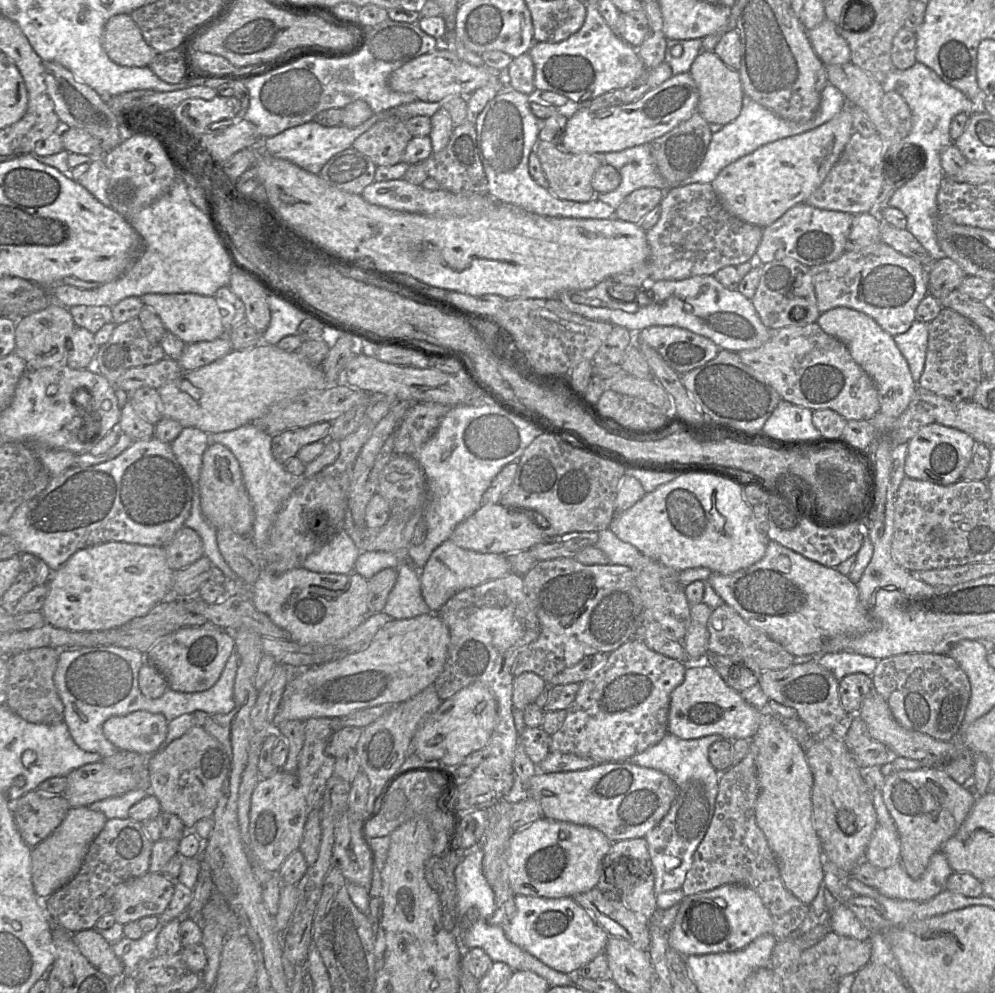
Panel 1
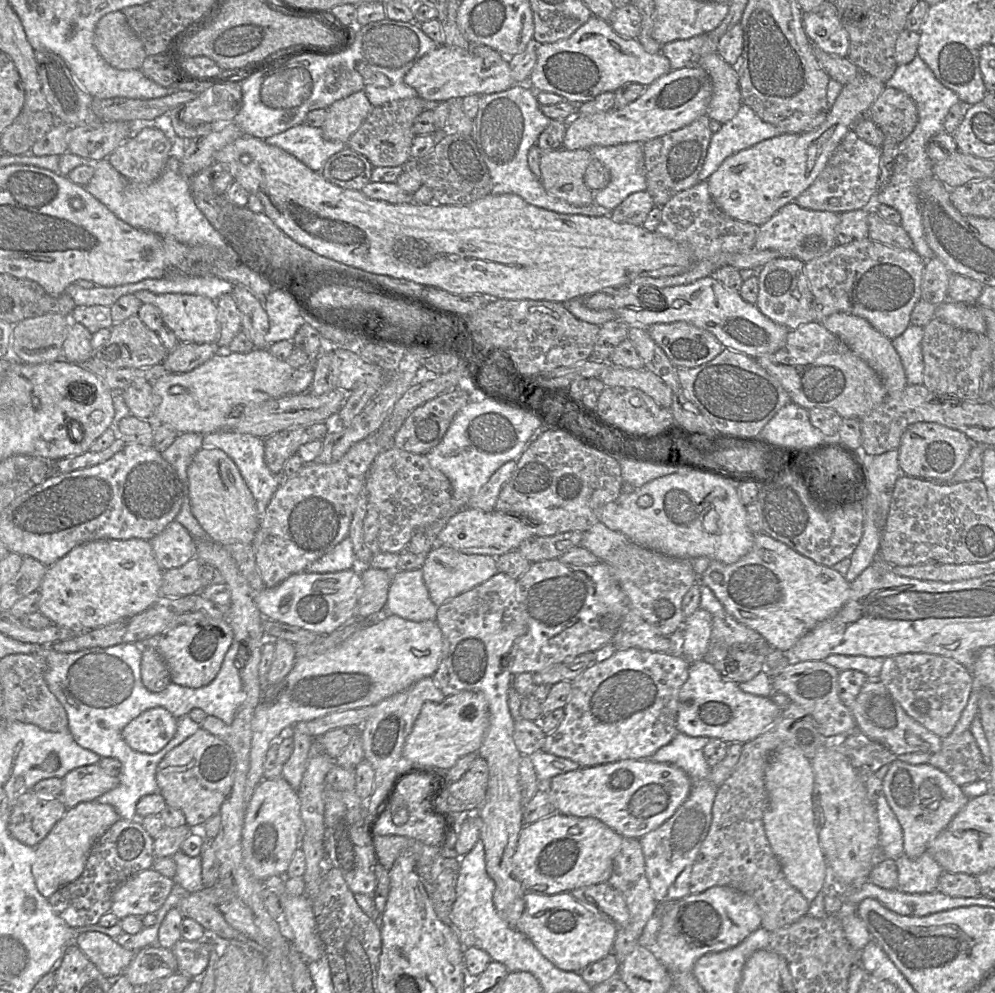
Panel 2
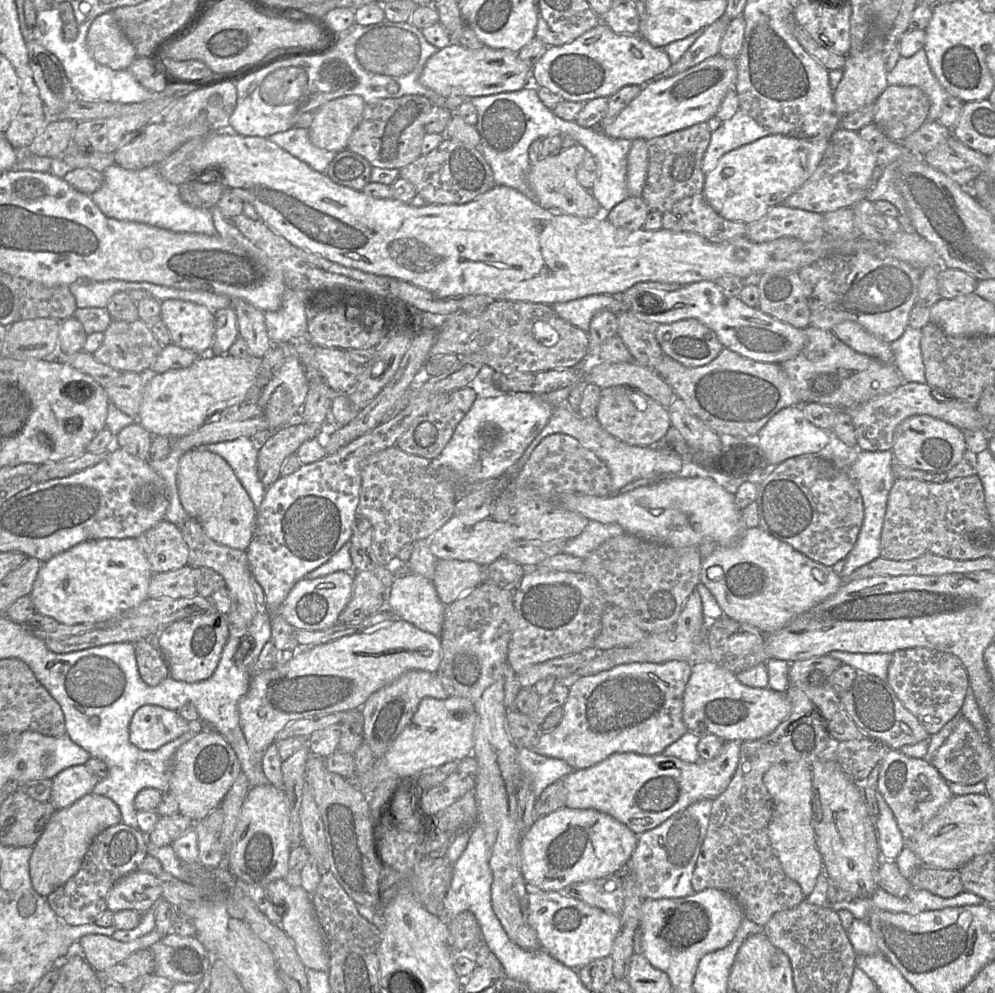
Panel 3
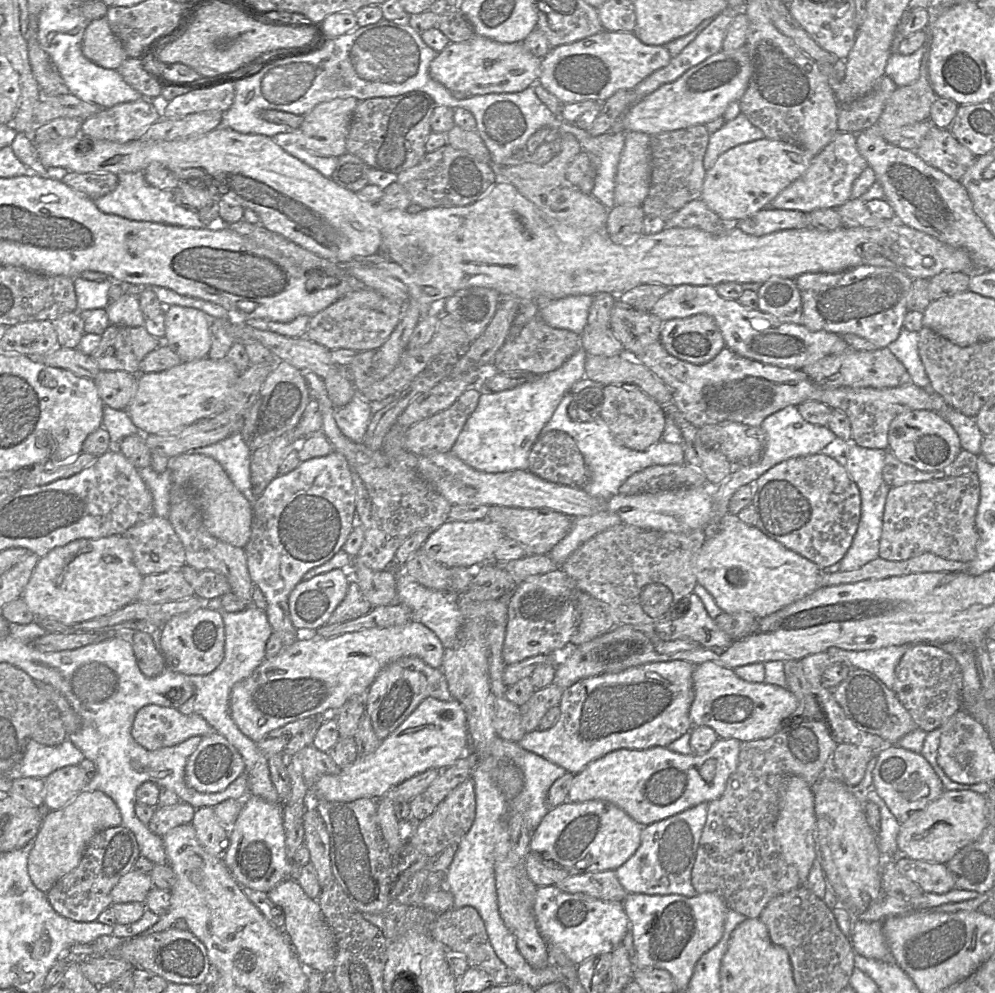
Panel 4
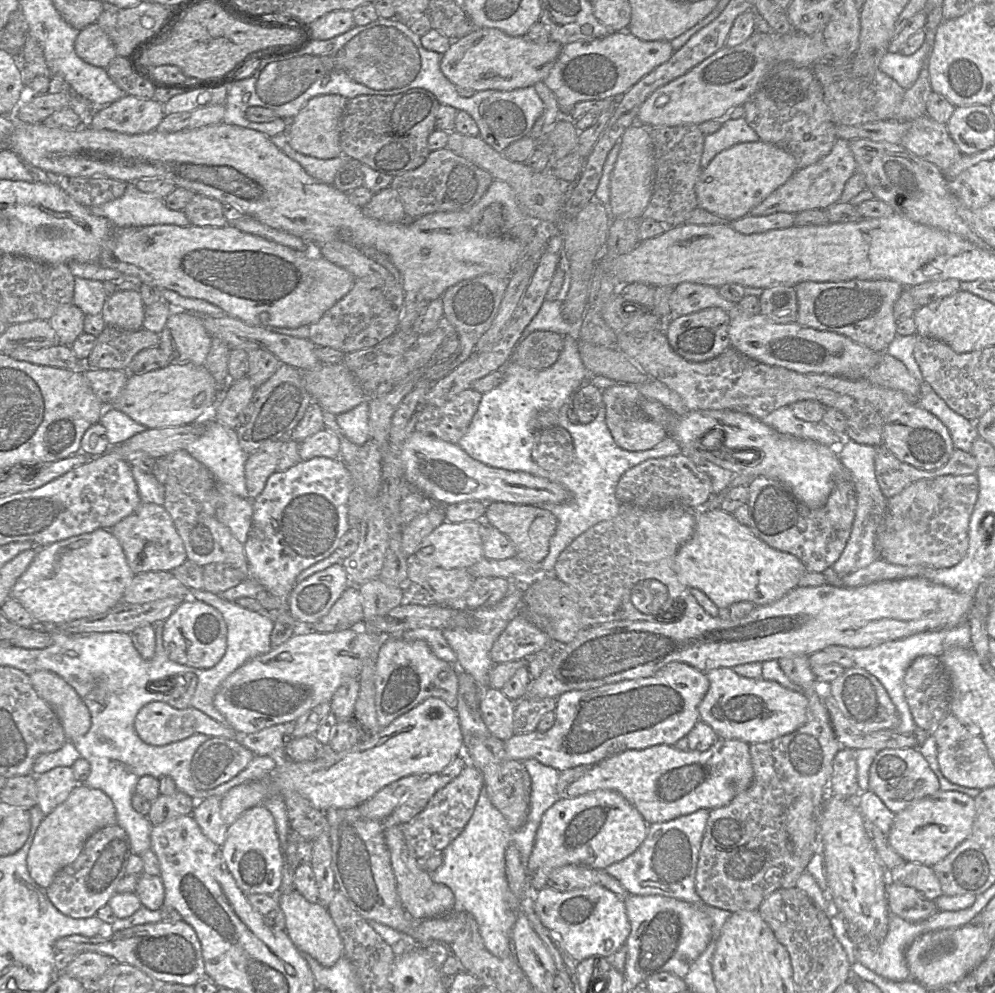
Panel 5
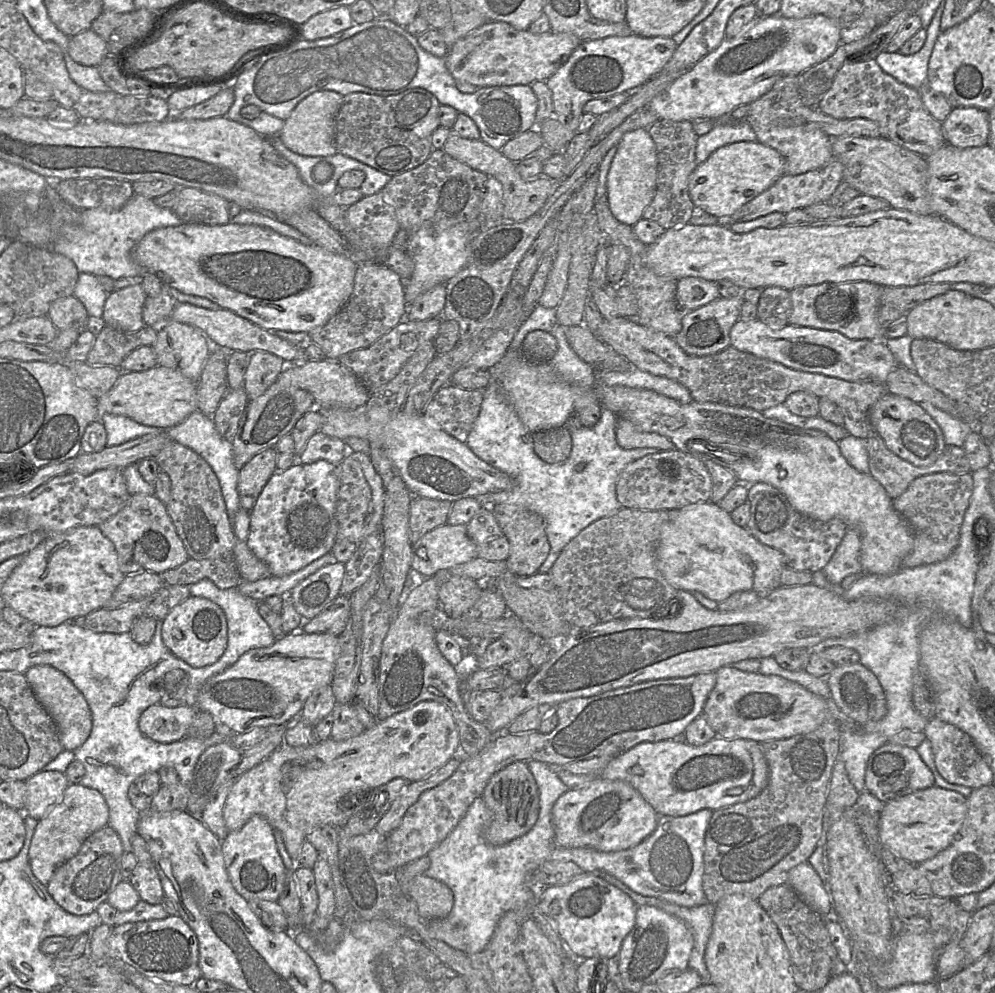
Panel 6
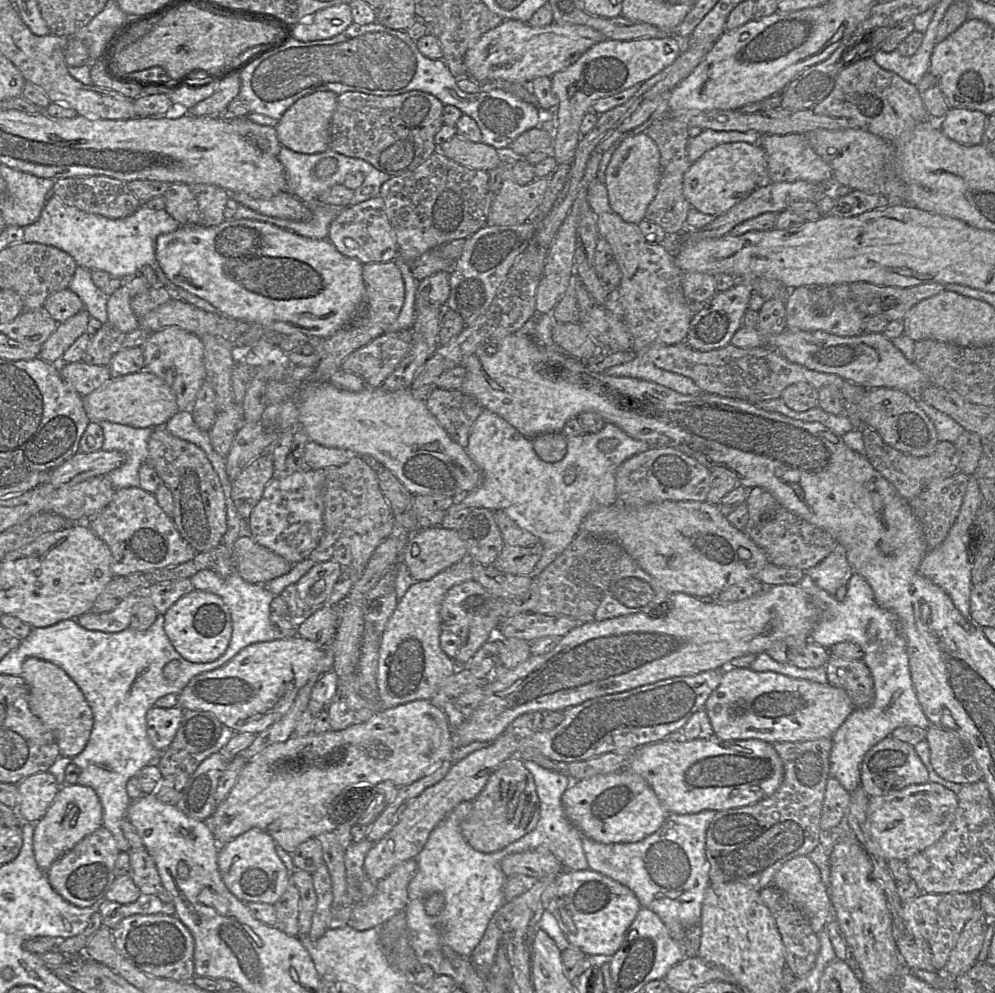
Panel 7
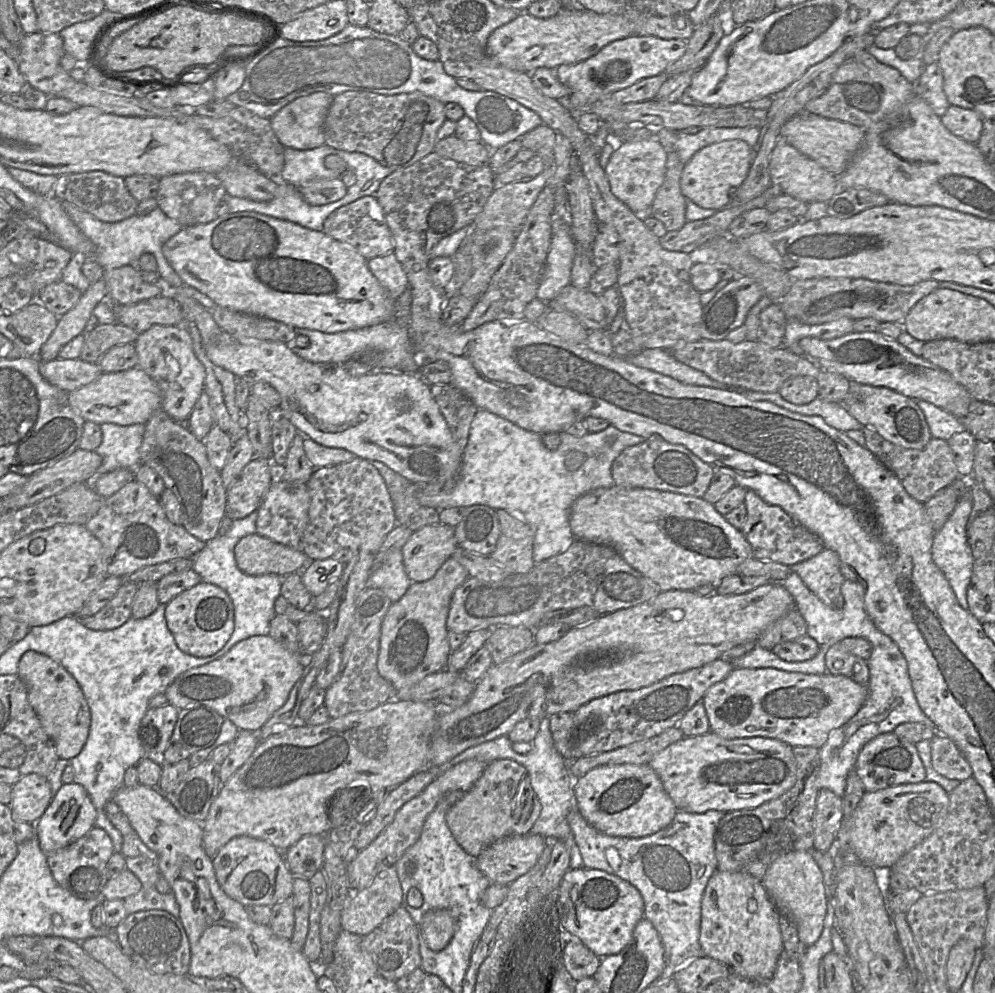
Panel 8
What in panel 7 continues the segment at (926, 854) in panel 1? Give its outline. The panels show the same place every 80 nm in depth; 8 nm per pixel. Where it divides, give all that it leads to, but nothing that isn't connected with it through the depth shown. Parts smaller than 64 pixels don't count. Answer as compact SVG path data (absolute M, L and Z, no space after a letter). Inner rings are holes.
M889 736L866 753L861 764L860 778L861 786L871 798L887 795L910 785L926 784L929 782L929 772L916 753L914 746Z

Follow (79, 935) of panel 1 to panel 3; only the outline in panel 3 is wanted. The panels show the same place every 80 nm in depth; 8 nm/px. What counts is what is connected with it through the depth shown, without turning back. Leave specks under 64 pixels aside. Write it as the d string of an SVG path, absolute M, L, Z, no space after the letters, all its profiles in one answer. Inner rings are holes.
M156 929L130 942L120 942L113 937L90 934L83 936L79 942L79 952L88 964L99 974L109 967L121 962L132 953L150 948L163 935Z

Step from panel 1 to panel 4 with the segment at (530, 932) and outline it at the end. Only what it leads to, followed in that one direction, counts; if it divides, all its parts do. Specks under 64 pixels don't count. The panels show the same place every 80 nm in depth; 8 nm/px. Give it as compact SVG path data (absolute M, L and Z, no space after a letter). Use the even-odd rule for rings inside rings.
M556 886L537 888L533 914L546 943L559 947L577 966L591 957L612 954L630 929L623 902L604 901L584 893L564 893Z

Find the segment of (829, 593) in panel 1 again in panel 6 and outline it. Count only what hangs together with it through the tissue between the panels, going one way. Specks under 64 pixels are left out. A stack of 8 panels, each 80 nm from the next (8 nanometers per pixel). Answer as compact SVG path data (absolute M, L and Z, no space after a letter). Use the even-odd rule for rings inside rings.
M711 502L697 503L685 506L683 508L667 511L669 512L668 519L662 528L661 535L657 544L656 560L657 567L660 573L666 579L666 581L674 588L676 588L677 590L683 590L690 593L699 592L708 599L711 599L719 603L727 599L731 594L738 591L755 592L760 599L768 596L775 589L781 587L780 577L783 569L786 567L786 562L783 554L772 547L760 543L749 533L746 527L742 528L737 526L733 522L730 513L722 510L717 504Z

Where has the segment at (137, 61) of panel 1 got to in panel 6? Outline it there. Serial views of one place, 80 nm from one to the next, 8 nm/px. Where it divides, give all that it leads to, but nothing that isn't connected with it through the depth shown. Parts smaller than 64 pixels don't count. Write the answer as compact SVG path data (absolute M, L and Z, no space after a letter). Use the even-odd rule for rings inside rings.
M92 29L71 37L68 53L75 62L92 67L98 67L109 55L106 42Z

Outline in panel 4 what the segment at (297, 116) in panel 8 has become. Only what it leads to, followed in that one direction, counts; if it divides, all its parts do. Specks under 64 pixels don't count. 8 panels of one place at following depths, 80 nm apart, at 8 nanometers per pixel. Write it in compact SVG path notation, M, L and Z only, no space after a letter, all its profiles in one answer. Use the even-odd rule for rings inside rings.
M354 97L335 98L316 105L311 111L304 115L299 131L303 136L303 146L311 153L321 156L339 157L345 154L346 139L349 126L353 117L358 100Z

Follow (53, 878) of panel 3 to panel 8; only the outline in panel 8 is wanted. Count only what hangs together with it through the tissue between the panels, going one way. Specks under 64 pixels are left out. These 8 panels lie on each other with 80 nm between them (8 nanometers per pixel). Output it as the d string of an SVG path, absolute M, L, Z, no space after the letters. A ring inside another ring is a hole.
M77 783L63 784L43 816L34 824L35 836L41 850L47 856L78 840L95 825L96 809L85 788Z

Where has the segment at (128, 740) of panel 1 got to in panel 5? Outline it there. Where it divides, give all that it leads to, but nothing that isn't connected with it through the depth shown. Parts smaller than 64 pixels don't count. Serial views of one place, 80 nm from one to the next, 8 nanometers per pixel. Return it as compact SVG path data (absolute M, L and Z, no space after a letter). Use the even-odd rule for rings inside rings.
M158 701L150 702L139 710L134 720L134 729L144 743L152 746L164 746L194 734L236 739L235 732L228 725L220 724L193 707L176 709Z

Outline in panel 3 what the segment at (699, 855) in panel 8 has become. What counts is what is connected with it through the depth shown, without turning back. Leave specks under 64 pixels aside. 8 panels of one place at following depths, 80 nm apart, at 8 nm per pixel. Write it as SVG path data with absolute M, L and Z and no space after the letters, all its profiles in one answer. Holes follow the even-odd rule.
M710 799L695 802L659 826L638 835L626 872L633 877L644 899L681 898L695 893L691 878L708 829L712 802Z

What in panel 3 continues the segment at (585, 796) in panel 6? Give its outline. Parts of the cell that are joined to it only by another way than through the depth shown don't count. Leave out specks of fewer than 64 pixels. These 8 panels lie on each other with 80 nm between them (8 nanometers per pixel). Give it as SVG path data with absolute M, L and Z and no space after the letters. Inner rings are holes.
M562 807L535 823L520 840L521 872L532 889L561 892L566 886L622 873L638 835L612 816L593 809Z

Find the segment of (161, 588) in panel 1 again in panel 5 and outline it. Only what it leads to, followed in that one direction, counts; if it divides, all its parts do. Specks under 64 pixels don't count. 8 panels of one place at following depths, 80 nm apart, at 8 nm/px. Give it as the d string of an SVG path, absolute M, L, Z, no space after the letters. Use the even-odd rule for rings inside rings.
M108 530L73 536L41 547L26 571L18 578L11 590L16 599L40 625L59 625L73 620L104 613L116 606L135 574L127 564L119 541Z

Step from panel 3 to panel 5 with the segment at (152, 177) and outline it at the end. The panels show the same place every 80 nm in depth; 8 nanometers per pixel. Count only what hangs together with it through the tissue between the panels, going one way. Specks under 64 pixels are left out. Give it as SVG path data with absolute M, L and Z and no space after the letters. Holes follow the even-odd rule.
M133 182L127 184L125 193L113 201L88 207L97 216L107 218L117 228L142 227L151 225L176 225L186 227L191 225L184 211L171 210L166 207L163 197L140 191Z

